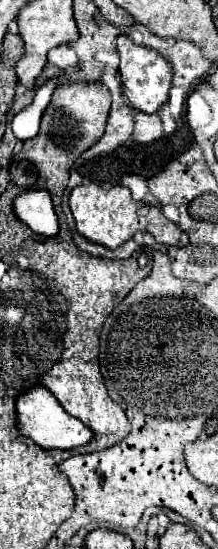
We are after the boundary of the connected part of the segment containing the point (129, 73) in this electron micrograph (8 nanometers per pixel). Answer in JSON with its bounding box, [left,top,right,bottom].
[118,35,172,113]

